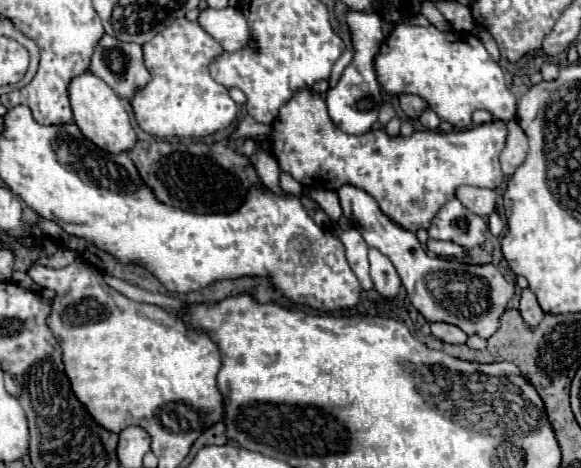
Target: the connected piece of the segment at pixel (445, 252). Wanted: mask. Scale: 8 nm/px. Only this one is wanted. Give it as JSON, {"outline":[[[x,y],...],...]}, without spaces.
{"outline":[[[434,239],[428,241],[428,249],[430,249],[432,253],[436,253],[438,257],[456,257],[456,259],[460,259],[460,257],[466,255],[466,249],[464,249],[464,247],[460,247],[460,245],[456,245],[456,243],[434,241]]]}

